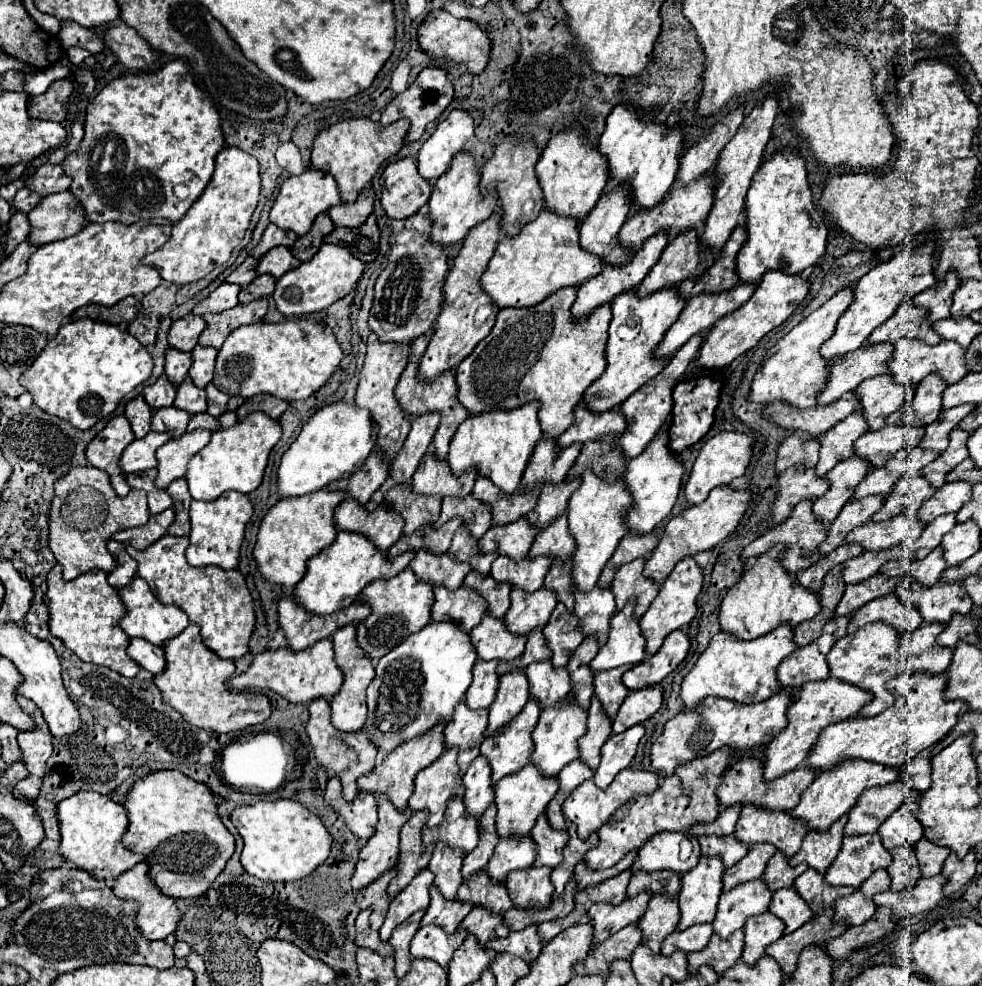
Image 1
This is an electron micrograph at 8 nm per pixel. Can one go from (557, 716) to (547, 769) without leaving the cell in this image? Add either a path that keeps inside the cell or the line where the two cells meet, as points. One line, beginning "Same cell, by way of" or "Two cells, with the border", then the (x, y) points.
Same cell, by way of (550, 743)

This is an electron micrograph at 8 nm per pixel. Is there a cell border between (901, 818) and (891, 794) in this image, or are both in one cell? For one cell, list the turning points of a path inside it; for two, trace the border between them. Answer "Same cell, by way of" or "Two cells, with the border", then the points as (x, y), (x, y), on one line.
Two cells, with the border (878, 831), (879, 826), (899, 806), (902, 806), (907, 801)

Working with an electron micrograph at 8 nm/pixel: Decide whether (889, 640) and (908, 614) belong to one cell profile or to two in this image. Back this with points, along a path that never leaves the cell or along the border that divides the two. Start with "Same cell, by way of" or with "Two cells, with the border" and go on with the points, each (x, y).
Two cells, with the border (848, 633), (854, 634), (861, 626), (881, 621), (889, 623), (894, 629), (899, 631), (899, 634)

